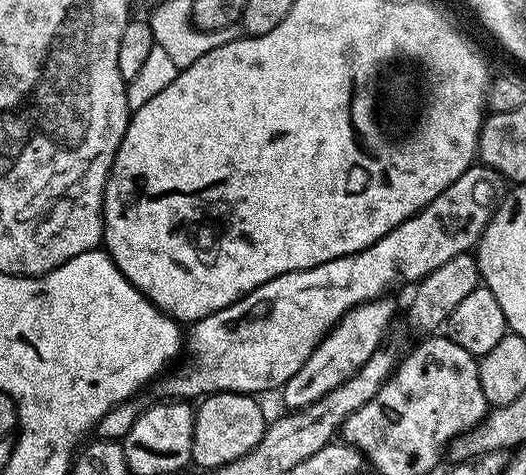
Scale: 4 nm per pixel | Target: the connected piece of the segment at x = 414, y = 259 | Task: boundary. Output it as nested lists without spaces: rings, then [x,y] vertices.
[[[473,165],[468,168],[466,173],[462,173],[462,177],[458,177],[458,181],[454,181],[454,185],[450,185],[438,197],[434,197],[434,201],[430,201],[430,205],[426,205],[416,215],[411,215],[406,221],[402,221],[402,225],[398,225],[390,233],[386,233],[386,237],[382,237],[378,241],[374,241],[374,245],[370,245],[366,249],[362,249],[353,255],[343,255],[334,261],[326,261],[322,265],[314,265],[309,271],[295,271],[294,273],[286,273],[282,277],[274,277],[274,281],[266,281],[266,285],[262,285],[258,289],[254,289],[244,299],[239,299],[234,305],[230,305],[226,309],[222,309],[218,313],[214,313],[210,317],[202,317],[197,323],[191,324],[189,333],[186,335],[186,351],[192,356],[188,359],[188,364],[181,369],[177,375],[169,374],[163,380],[165,396],[171,397],[176,401],[196,401],[206,395],[212,395],[215,391],[241,391],[244,395],[256,395],[260,391],[272,391],[283,388],[286,381],[290,381],[290,377],[294,377],[294,373],[298,373],[298,369],[302,369],[302,365],[306,361],[306,357],[310,357],[310,353],[320,340],[335,327],[336,322],[341,319],[350,309],[354,309],[363,303],[369,303],[371,299],[379,299],[385,294],[387,287],[395,285],[399,279],[405,279],[409,285],[415,285],[421,279],[425,279],[430,273],[434,273],[434,269],[438,269],[438,265],[445,264],[450,261],[450,257],[458,257],[465,253],[471,252],[476,244],[480,242],[482,233],[486,229],[486,225],[492,220],[492,214],[506,191],[506,180],[494,169],[483,165]]]

